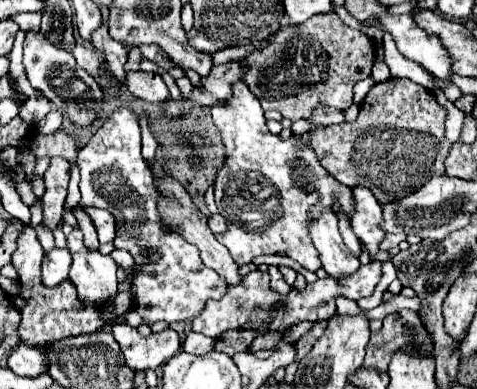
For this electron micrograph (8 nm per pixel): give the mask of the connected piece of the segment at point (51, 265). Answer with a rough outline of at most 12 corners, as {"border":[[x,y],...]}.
{"border":[[54,248],[42,260],[42,282],[54,288],[68,280],[68,250]]}

